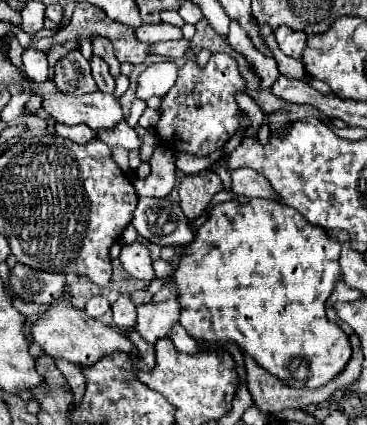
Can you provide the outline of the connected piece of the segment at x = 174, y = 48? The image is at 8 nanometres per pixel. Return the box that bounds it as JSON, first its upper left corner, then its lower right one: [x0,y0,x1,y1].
[152,39,190,59]

